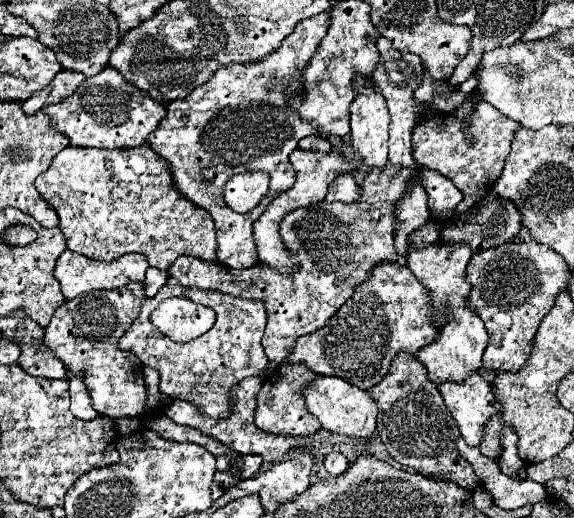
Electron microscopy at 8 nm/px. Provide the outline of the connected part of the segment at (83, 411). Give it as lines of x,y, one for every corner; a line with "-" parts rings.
67,372
67,378
69,378
69,386
71,386
71,412
83,420
95,418
99,412
93,408
93,404
89,400
89,390
87,390
85,382
81,380
81,376
73,376
71,372

